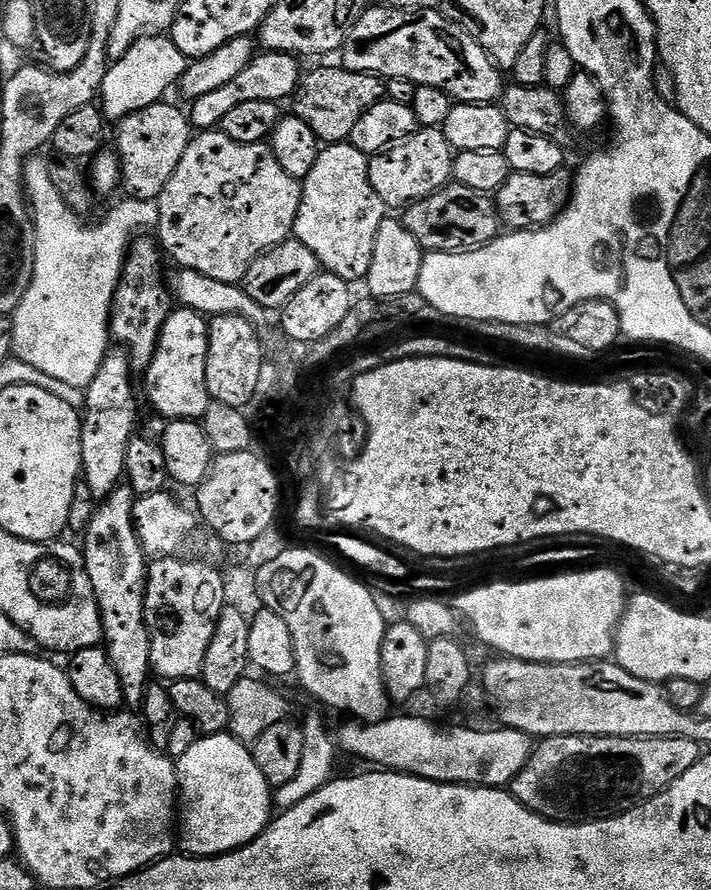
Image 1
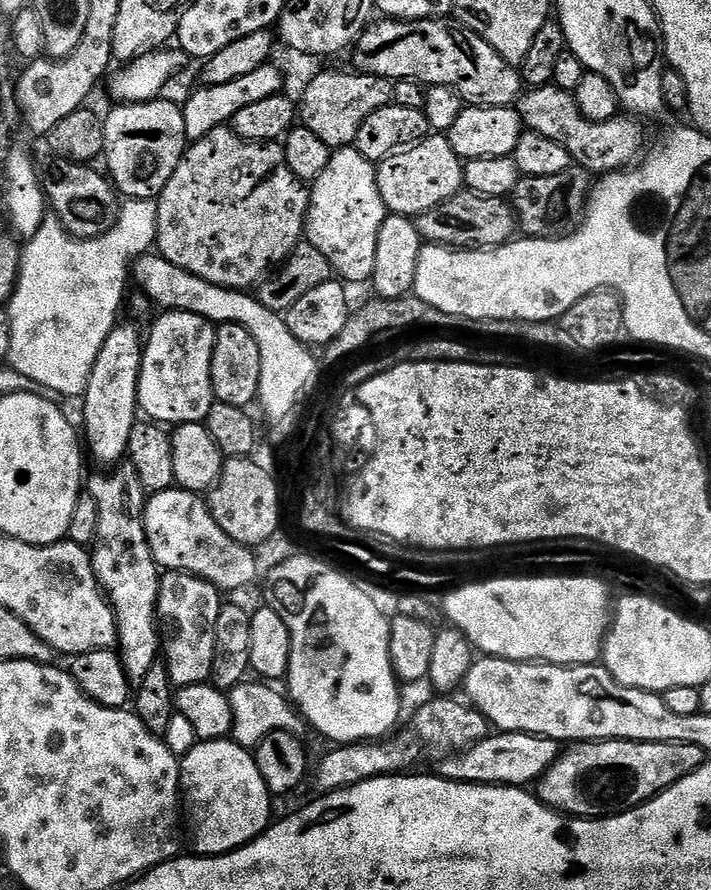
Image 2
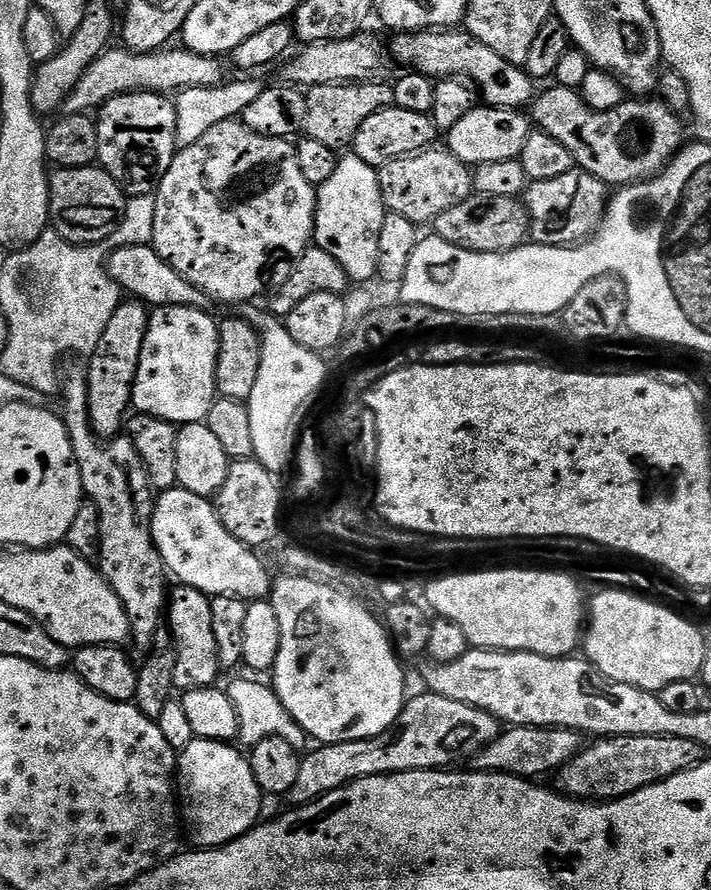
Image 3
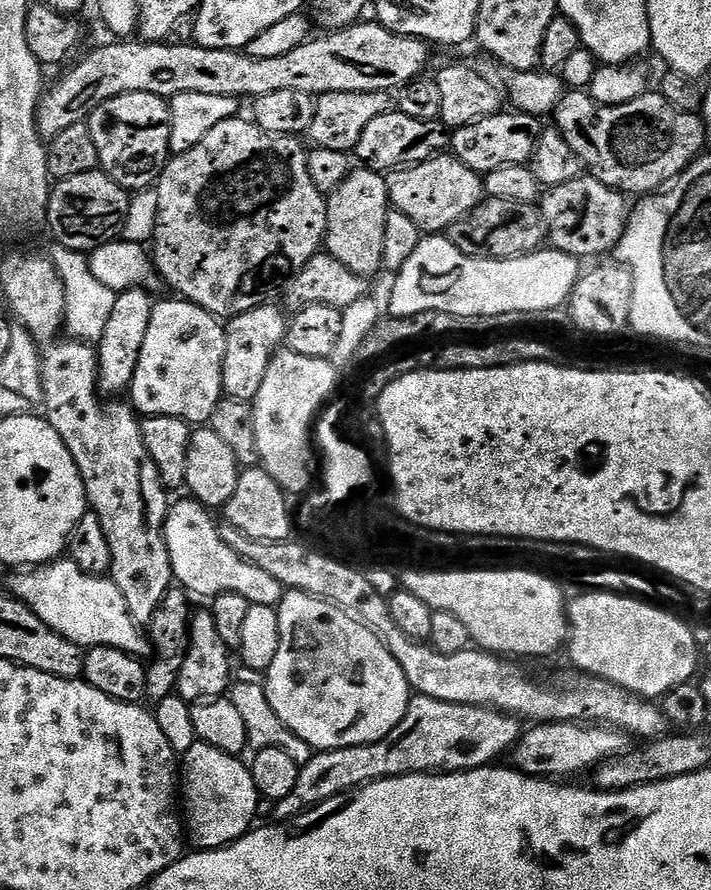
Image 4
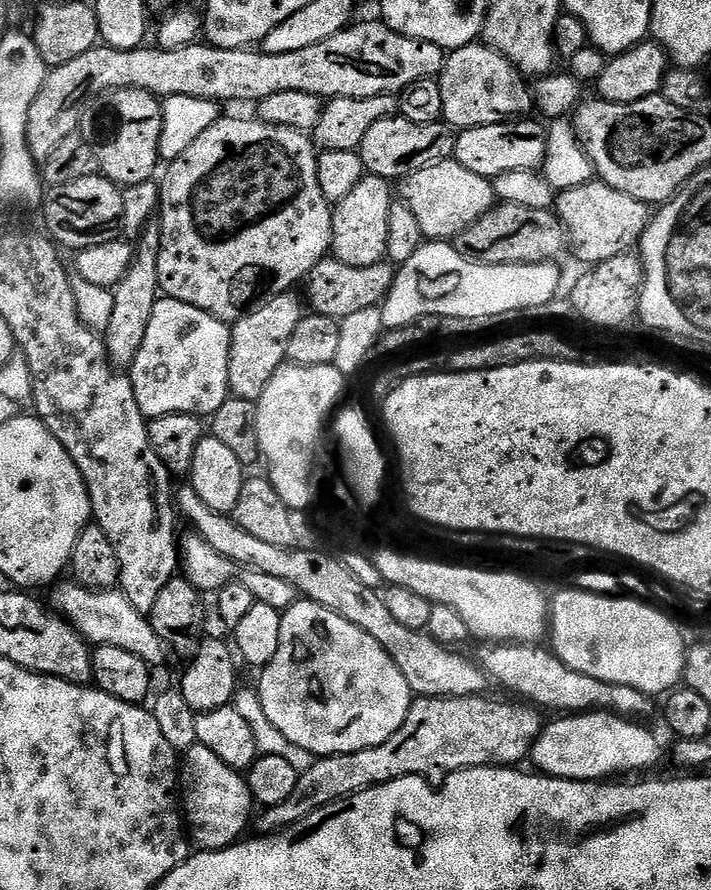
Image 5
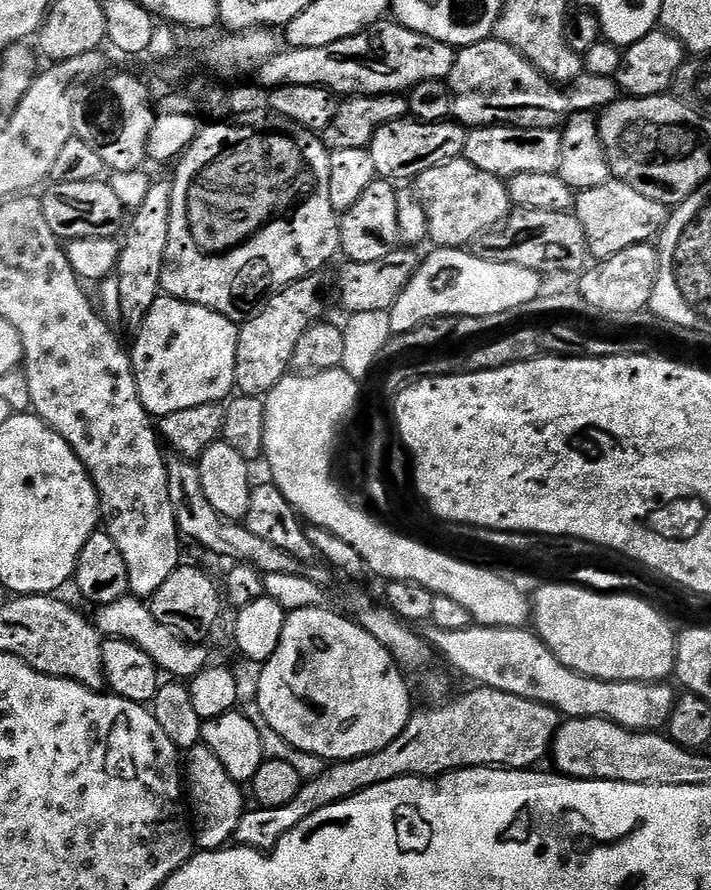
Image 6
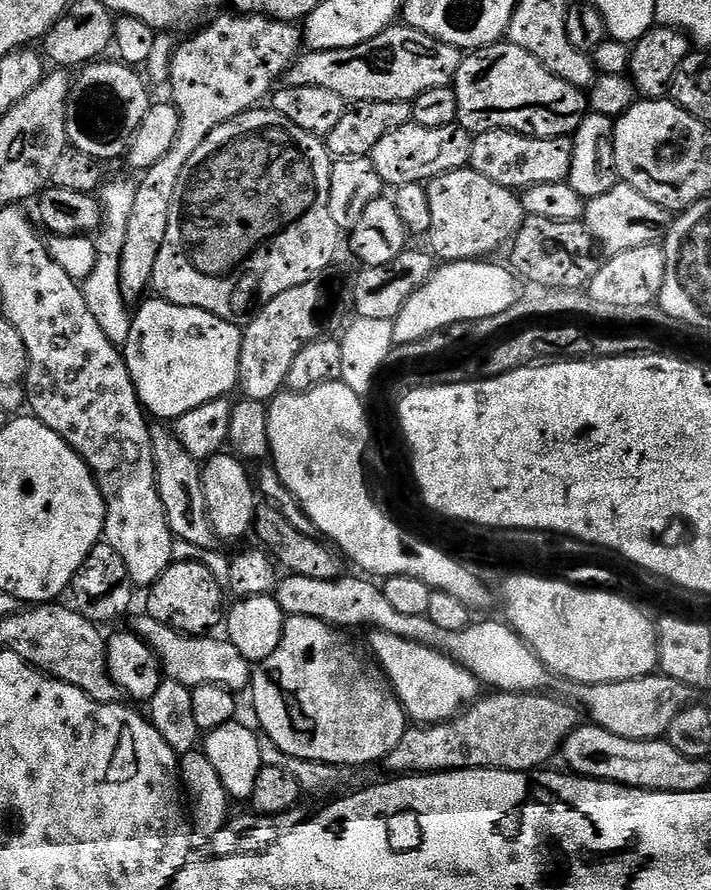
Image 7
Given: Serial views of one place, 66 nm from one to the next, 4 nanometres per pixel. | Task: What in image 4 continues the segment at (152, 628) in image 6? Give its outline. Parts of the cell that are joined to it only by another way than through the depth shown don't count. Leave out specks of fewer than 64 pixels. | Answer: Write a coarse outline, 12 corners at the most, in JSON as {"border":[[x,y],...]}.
{"border":[[67,558],[13,576],[11,595],[87,650],[149,655],[108,576]]}

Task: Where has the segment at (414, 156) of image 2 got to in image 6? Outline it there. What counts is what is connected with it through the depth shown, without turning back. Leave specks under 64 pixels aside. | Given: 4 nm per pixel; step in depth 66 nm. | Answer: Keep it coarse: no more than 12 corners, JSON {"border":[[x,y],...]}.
{"border":[[463,158],[414,191],[436,248],[467,249],[514,207],[501,177]]}

